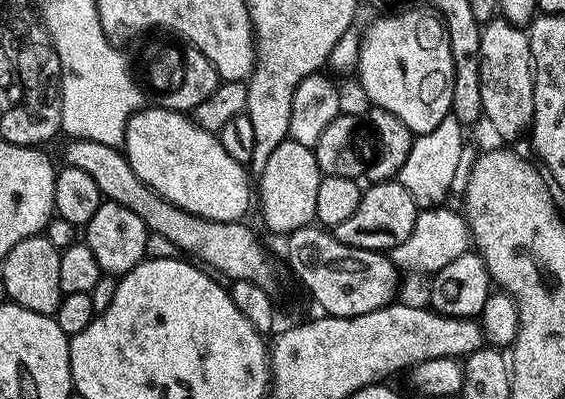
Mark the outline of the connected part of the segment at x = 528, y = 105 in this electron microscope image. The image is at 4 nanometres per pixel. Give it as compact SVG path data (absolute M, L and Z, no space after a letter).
M503 17L490 20L480 36L483 117L504 140L516 140L531 127L534 110L533 71L527 33Z

